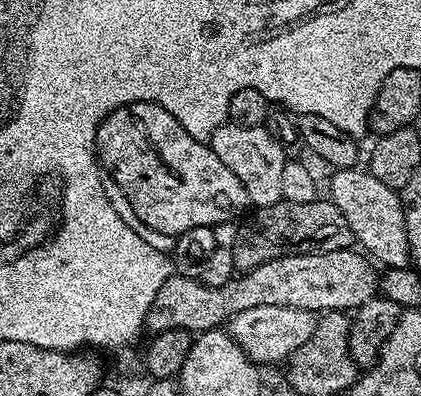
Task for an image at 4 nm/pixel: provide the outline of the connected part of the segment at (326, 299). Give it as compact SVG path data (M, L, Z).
M348 247L275 258L271 262L256 264L250 272L233 275L223 282L223 286L207 286L199 278L192 280L170 274L159 294L155 294L151 310L147 310L145 328L153 334L163 330L187 330L191 334L209 332L226 325L242 310L251 310L255 306L295 306L295 310L314 314L356 310L363 302L378 295L379 277L370 257L353 251Z

